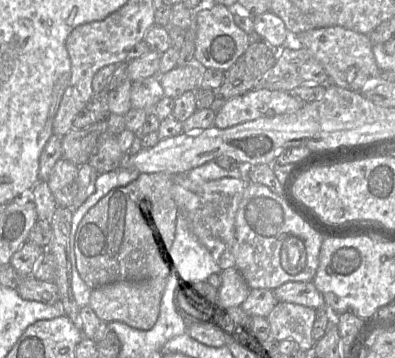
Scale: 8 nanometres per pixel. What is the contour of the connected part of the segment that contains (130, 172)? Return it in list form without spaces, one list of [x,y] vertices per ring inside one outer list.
[[[119,167],[107,173],[98,175],[94,192],[86,199],[86,201],[73,210],[71,228],[76,224],[79,225],[80,221],[88,210],[93,207],[101,198],[108,194],[111,190],[125,186],[141,174],[137,169],[128,169]]]

